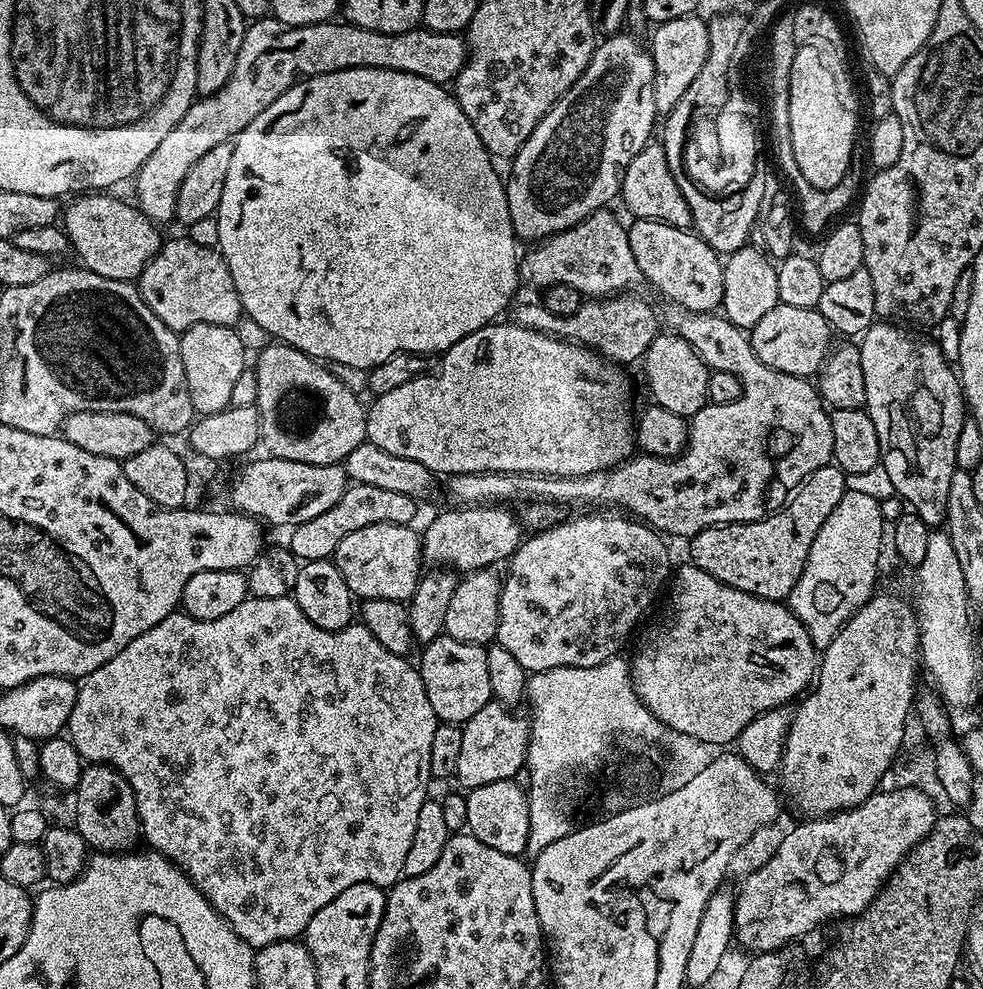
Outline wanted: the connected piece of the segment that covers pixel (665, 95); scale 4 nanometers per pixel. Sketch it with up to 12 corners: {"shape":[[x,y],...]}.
{"shape":[[700,14],[653,27],[654,106],[667,114],[710,50]]}

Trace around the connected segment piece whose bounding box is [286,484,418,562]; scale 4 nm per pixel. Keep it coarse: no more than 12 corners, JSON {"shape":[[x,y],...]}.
{"shape":[[352,484],[291,529],[297,560],[335,557],[362,526],[413,523],[417,501]]}

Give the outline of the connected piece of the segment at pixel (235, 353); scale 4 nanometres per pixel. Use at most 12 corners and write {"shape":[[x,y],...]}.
{"shape":[[235,327],[179,333],[193,413],[231,405],[246,366]]}

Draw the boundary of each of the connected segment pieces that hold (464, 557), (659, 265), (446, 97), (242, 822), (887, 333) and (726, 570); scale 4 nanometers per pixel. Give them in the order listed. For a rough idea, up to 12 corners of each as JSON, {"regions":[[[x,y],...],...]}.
{"regions":[[[452,506],[420,538],[423,563],[460,574],[522,543],[508,506]],[[633,219],[630,250],[665,301],[715,313],[724,265],[695,231]],[[300,80],[231,141],[244,316],[442,354],[522,284],[445,85]],[[171,612],[66,736],[255,950],[404,876],[420,669]],[[859,337],[891,491],[936,530],[966,405],[943,350]],[[814,470],[770,516],[710,526],[687,559],[787,601],[850,480]]]}

